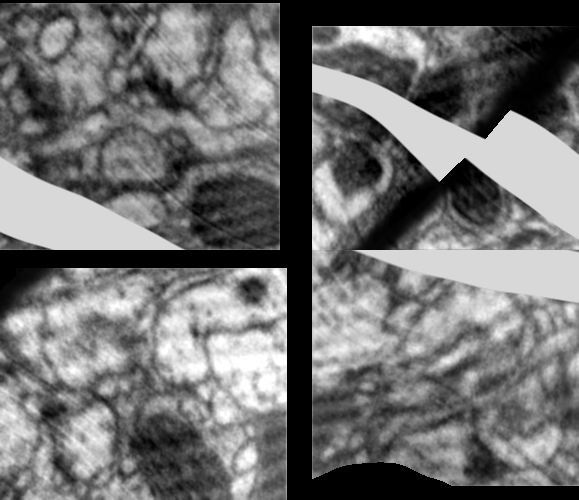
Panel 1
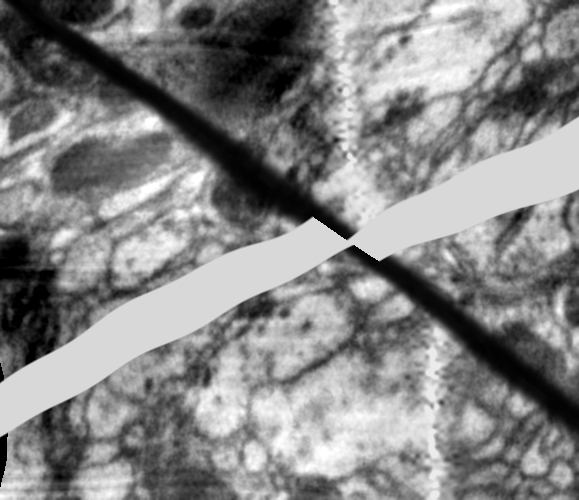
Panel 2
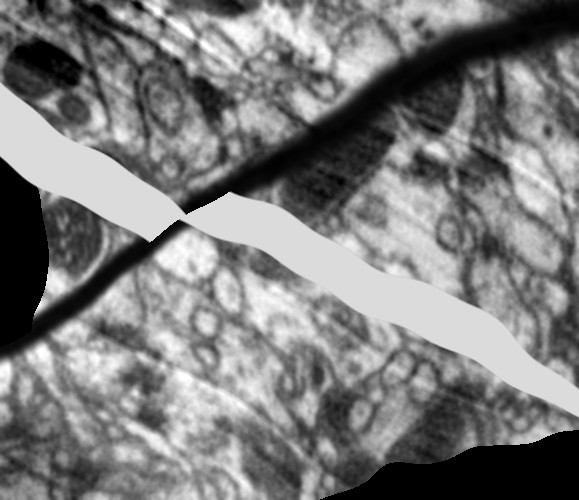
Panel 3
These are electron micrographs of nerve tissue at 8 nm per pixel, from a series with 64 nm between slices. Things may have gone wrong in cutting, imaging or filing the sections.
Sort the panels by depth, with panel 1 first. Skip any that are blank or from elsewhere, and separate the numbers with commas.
1, 2, 3

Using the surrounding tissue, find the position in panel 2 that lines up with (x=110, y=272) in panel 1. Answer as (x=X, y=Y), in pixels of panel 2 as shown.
(x=155, y=270)

